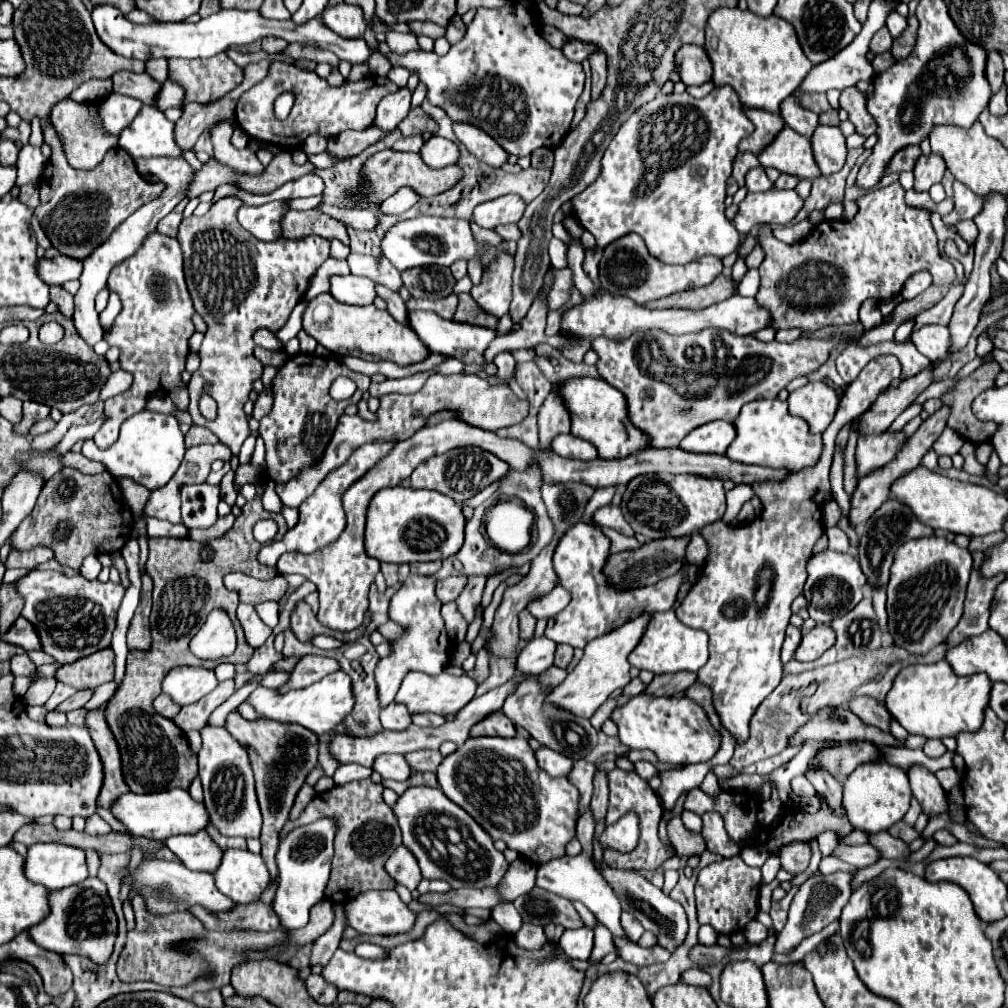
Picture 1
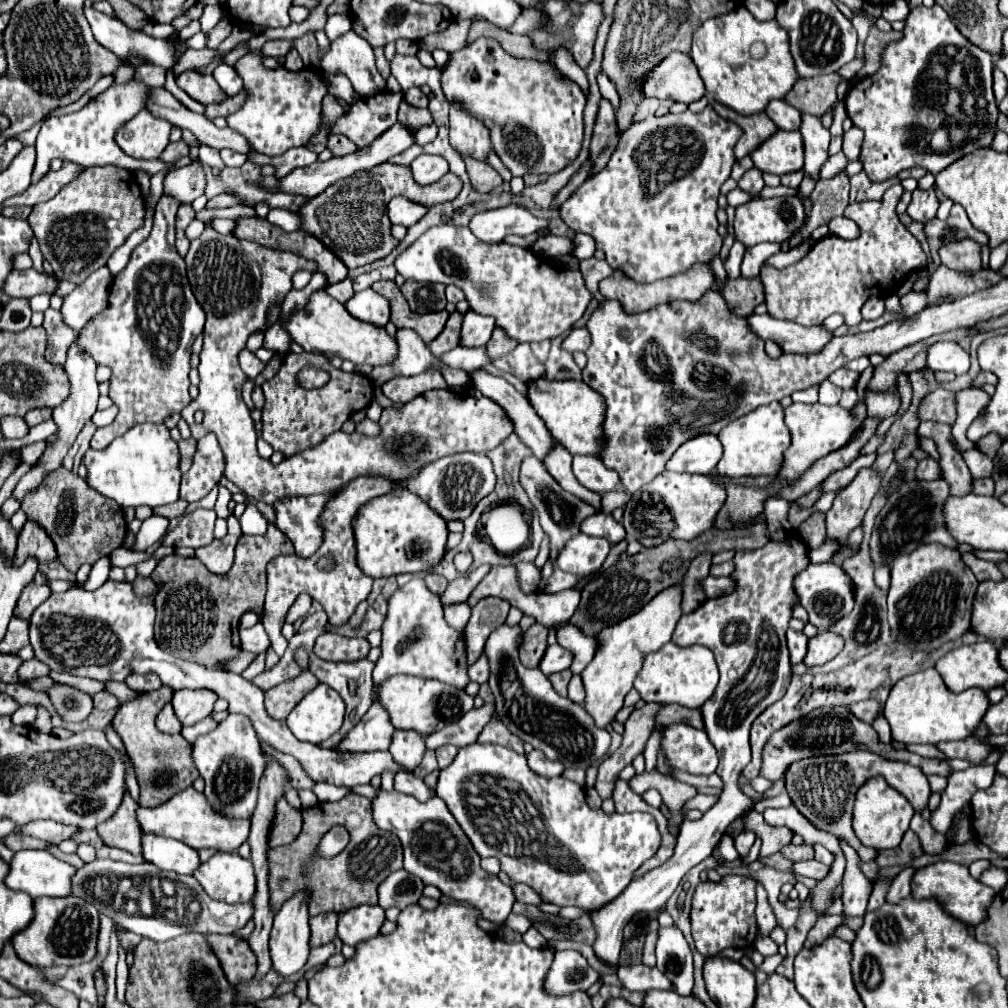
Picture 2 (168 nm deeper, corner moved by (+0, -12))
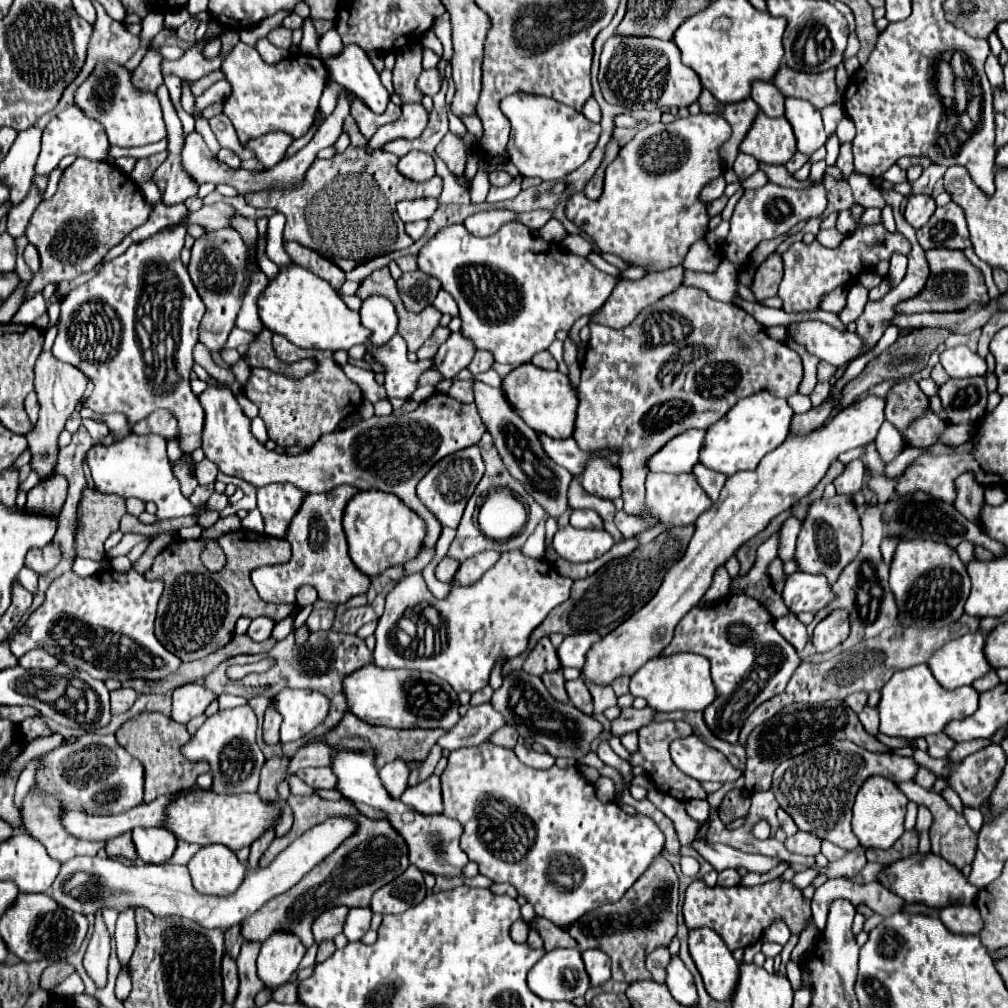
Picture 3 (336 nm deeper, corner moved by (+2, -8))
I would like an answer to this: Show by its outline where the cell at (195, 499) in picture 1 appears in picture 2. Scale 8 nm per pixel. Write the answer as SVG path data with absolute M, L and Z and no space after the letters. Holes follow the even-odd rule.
M198 508L192 514L184 514L174 530L170 530L162 538L162 546L190 546L190 548L200 548L206 546L214 540L212 530L214 530L214 520L216 512L214 510L204 510Z

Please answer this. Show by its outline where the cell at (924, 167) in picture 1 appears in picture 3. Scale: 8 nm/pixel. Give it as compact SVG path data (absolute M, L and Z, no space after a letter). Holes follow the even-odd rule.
M912 194L912 196L908 196L908 204L906 204L906 210L904 210L904 216L906 216L910 226L922 228L930 220L934 210L936 210L936 202L934 202L932 196Z

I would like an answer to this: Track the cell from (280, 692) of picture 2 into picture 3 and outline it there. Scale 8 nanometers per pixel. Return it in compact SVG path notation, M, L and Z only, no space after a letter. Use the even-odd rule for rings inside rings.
M270 700L268 708L266 708L266 714L264 714L264 740L268 744L276 744L280 740L280 736L278 736L280 724L282 724L282 716L276 712L276 708Z

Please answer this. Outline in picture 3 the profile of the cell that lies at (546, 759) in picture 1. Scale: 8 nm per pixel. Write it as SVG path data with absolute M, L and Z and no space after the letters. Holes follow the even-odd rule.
M518 744L518 746L514 748L514 752L516 752L516 756L520 758L520 762L522 762L522 764L526 764L526 766L530 766L530 768L536 768L536 770L540 770L540 768L542 768L542 770L546 770L546 768L554 766L554 758L552 758L550 754L536 752L536 750L528 748L528 746Z

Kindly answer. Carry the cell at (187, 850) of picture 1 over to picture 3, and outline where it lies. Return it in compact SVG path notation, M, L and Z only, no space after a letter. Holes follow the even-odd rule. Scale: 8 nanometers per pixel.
M134 828L132 840L138 856L148 864L162 864L174 856L178 840L172 832L162 828Z

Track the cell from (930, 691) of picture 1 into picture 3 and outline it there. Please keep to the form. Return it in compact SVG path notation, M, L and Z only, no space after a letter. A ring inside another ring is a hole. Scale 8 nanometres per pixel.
M926 664L896 672L882 688L882 698L878 704L880 712L880 732L886 736L904 736L916 740L920 736L940 734L952 720L962 720L974 714L978 708L978 692L972 686L962 686L956 690L944 690L938 680L934 680Z

